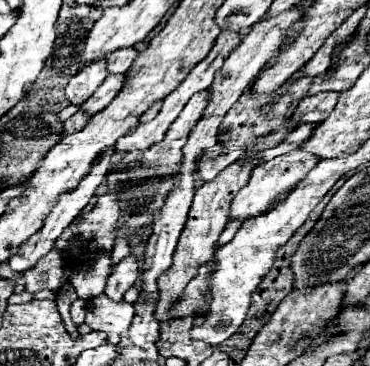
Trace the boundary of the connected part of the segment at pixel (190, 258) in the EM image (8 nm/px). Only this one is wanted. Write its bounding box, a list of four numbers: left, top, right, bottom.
[156,160,250,314]

